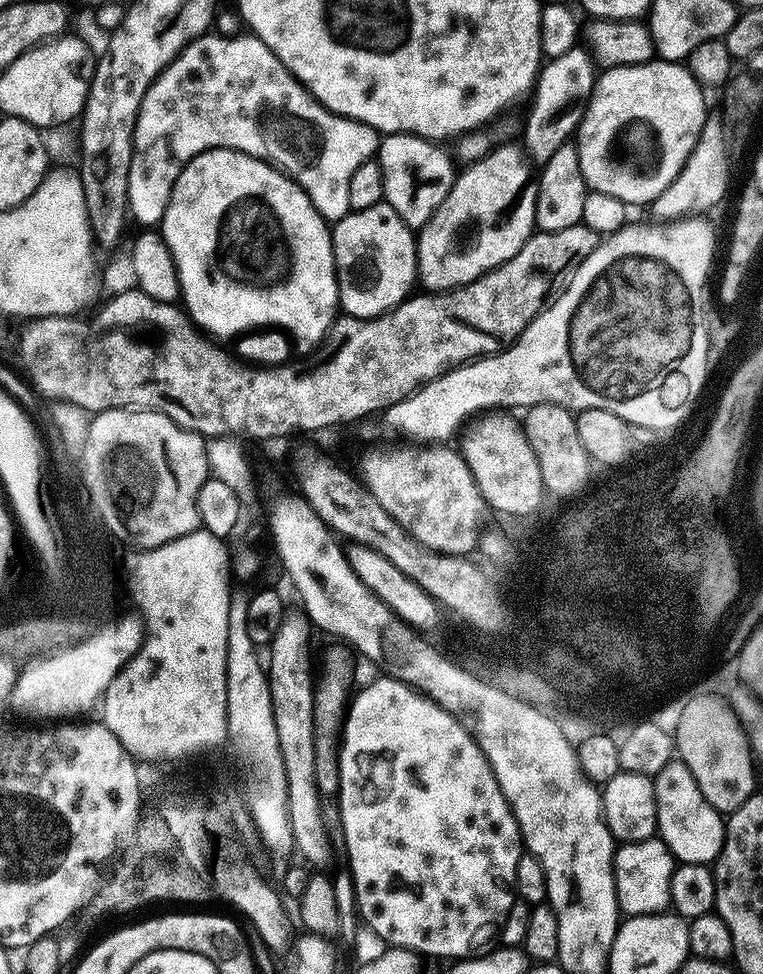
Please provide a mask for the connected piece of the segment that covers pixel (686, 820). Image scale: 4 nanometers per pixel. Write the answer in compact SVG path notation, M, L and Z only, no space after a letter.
M674 758L654 778L656 786L656 826L659 839L682 864L711 865L720 856L724 845L725 817L710 806L698 790L698 784L690 770L678 758Z

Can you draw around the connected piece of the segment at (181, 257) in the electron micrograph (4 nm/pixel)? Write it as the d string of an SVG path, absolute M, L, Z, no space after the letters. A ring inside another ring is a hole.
M211 148L209 152L187 161L181 168L184 169L175 173L172 193L162 208L162 235L172 254L174 276L176 272L180 279L180 292L184 295L183 307L187 315L205 333L215 330L222 335L248 334L263 320L276 320L296 328L303 343L319 345L332 324L332 315L338 312L340 298L329 221L322 219L307 194L279 168L244 152L235 152L232 148ZM240 196L264 196L264 200L268 200L268 208L276 212L272 228L276 228L276 232L284 232L284 236L272 236L272 240L288 240L288 244L292 244L288 252L248 252L248 248L252 248L248 240L240 240L236 256L228 256L228 252L220 252L220 248L216 248L216 224L220 224L224 208L232 208ZM224 264L236 264L236 276L240 276L240 280L232 280L232 272L224 272Z

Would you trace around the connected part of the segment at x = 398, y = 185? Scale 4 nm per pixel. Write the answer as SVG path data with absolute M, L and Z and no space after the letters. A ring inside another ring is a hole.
M393 132L380 141L378 159L384 179L384 200L413 230L423 228L424 224L442 205L443 199L450 194L456 180L457 169L452 169L452 160L431 140L409 135L407 132Z

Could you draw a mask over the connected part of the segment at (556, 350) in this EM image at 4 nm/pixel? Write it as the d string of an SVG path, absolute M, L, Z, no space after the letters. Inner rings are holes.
M687 217L683 220L665 221L664 223L652 222L656 224L625 224L618 231L609 233L603 240L592 248L590 254L582 262L573 267L571 274L567 277L568 284L556 298L555 296L541 309L530 325L522 332L512 345L509 345L499 353L483 357L485 376L476 379L473 384L467 385L467 394L472 396L472 413L482 412L484 408L506 408L508 406L524 406L531 408L543 405L548 401L557 399L558 394L569 396L574 402L582 402L582 406L587 408L598 408L616 415L616 408L612 408L612 401L607 393L599 393L596 389L585 387L583 380L579 377L576 365L573 362L572 352L569 349L569 326L572 324L573 316L577 312L578 306L584 301L594 282L616 261L624 260L626 257L646 257L656 261L664 262L674 273L678 274L681 280L700 280L700 284L692 284L692 288L707 289L710 274L710 264L716 248L716 234L713 228L705 221L705 217Z

